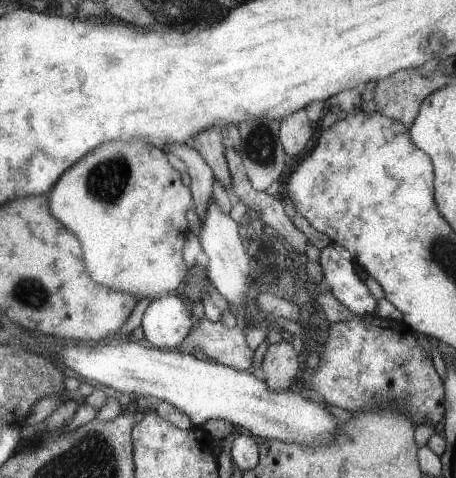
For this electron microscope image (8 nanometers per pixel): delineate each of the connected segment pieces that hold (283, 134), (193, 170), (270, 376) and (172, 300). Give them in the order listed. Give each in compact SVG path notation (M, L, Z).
M304 110L281 120L279 139L288 156L296 156L306 148L306 144L314 132L312 127Z
M171 142L165 149L168 154L172 153L188 167L188 174L191 178L192 194L195 195L195 211L200 220L204 218L209 198L212 197L212 183L214 182L214 173L209 164L186 143Z
M280 341L267 348L259 374L270 384L270 388L275 388L276 391L288 391L292 383L298 380L300 369L298 349L286 341Z
M181 294L156 297L142 317L147 344L159 349L176 349L191 331L197 318Z

